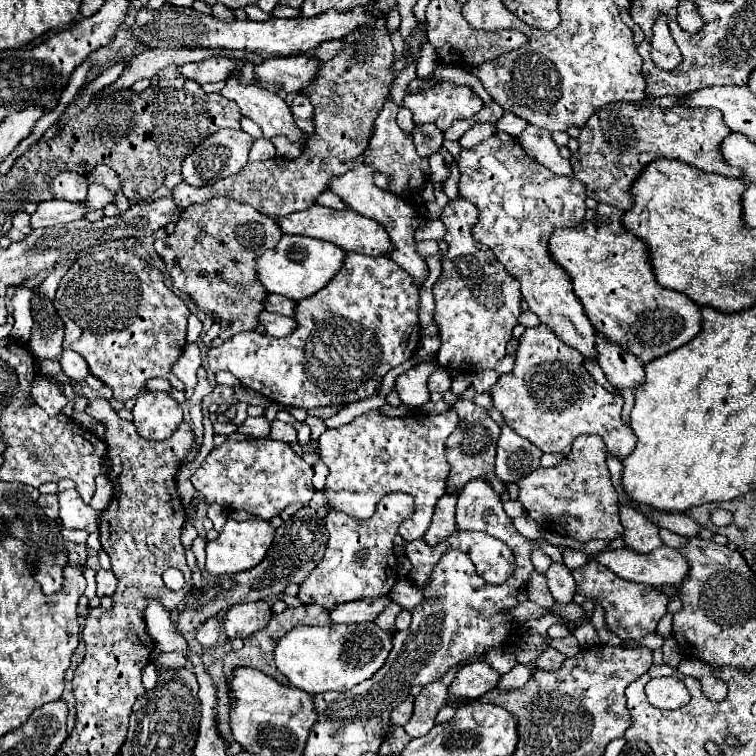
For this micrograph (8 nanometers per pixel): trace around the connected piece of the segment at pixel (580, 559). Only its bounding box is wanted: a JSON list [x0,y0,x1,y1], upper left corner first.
[562,548,592,569]

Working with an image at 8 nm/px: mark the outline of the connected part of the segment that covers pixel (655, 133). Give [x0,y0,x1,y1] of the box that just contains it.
[570,105,742,209]

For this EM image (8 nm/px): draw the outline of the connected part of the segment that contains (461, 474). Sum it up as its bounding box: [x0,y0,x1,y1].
[446,397,504,493]

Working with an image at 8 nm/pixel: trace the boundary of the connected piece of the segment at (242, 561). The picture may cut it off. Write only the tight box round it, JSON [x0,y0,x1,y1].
[206,519,274,575]

